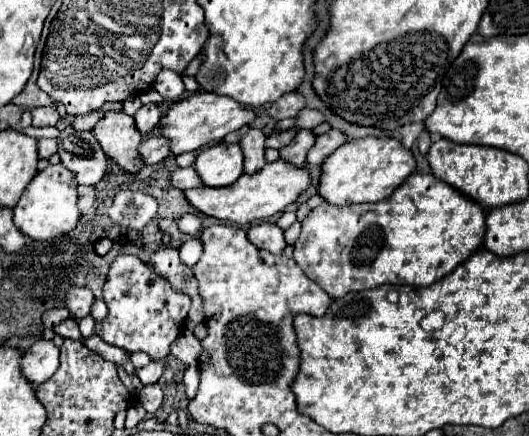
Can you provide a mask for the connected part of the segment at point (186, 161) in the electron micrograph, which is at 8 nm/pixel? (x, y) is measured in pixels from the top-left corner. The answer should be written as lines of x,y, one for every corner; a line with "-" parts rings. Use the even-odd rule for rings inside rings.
223,139
210,142
209,144
201,147
199,150
180,154
180,155
175,157
176,163
179,167
182,167
182,168
193,166
193,164
195,162
195,158
197,157
197,154
199,154
199,152
201,150
203,150
203,148
209,148
209,146
214,146
214,145
217,145
220,143
223,143

